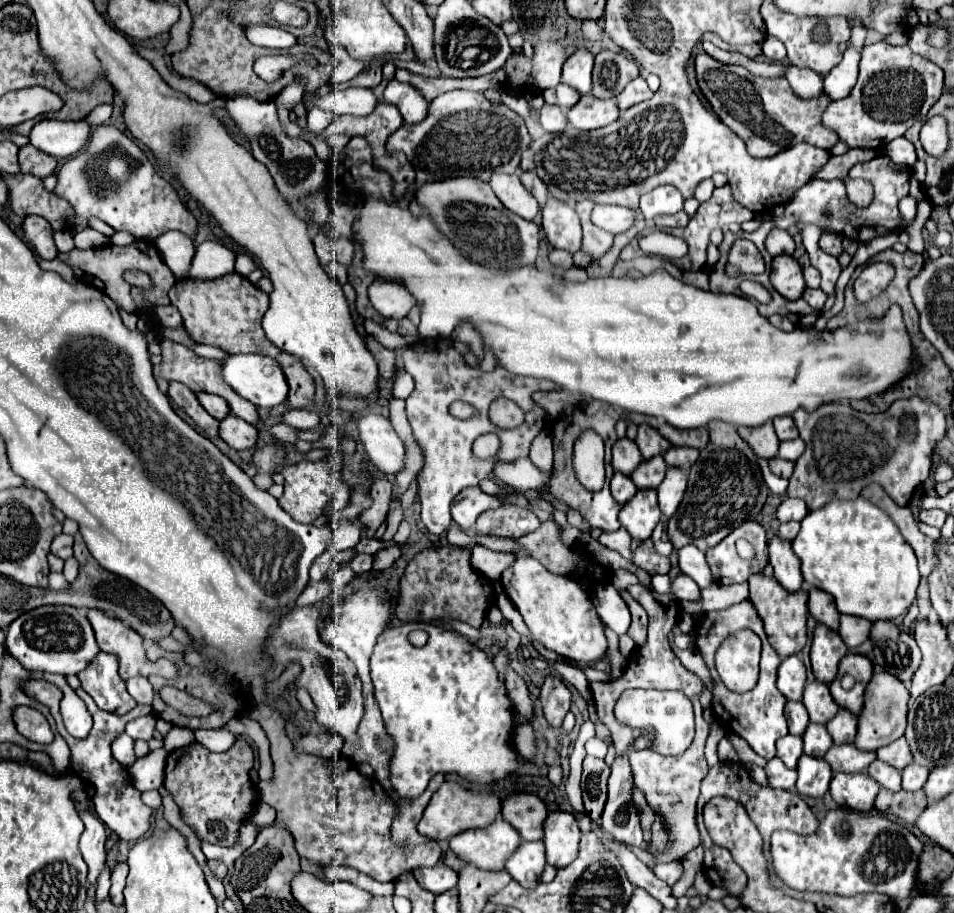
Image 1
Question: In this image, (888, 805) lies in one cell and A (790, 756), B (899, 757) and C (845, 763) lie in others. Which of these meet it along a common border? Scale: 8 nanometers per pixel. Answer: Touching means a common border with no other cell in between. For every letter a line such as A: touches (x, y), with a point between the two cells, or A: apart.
A: apart
B: apart
C: apart

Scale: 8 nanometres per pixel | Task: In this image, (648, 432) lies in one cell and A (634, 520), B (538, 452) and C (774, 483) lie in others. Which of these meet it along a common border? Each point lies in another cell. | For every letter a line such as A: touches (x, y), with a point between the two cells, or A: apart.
A: apart
B: apart
C: apart

